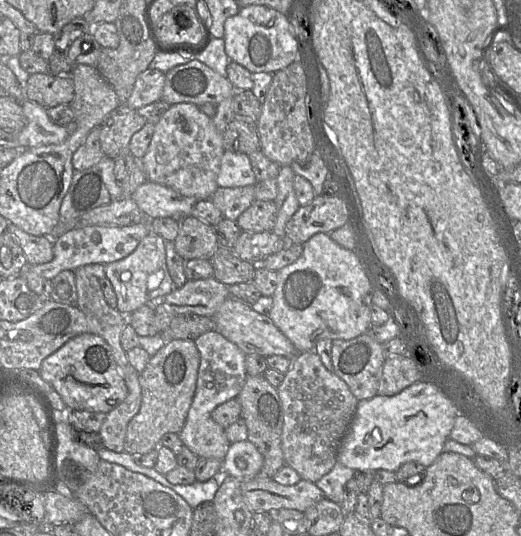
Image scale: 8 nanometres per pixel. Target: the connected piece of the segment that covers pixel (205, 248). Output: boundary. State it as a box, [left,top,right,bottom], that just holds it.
[173,215,218,262]

